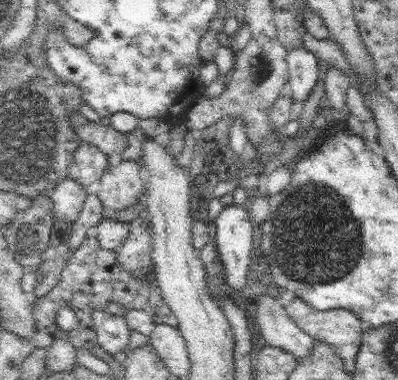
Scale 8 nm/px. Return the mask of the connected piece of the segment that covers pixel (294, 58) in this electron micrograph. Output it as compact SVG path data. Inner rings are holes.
M304 47L286 51L286 67L288 67L288 85L292 91L292 103L304 103L312 87L318 81L318 63L316 57Z

